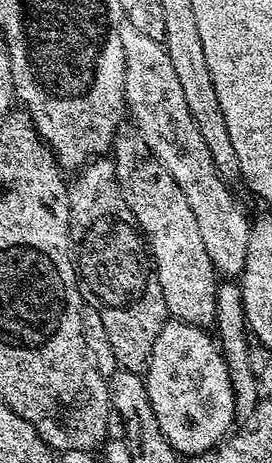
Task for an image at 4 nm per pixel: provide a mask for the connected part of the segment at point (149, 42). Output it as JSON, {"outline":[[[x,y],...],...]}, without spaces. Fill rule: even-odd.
{"outline":[[[124,20],[120,26],[125,58],[125,92],[129,117],[133,118],[135,131],[141,135],[148,148],[164,168],[172,173],[180,185],[188,204],[196,215],[203,237],[204,248],[212,259],[214,268],[228,278],[241,277],[245,271],[248,241],[251,239],[251,217],[243,204],[228,187],[229,182],[217,168],[217,164],[200,134],[199,126],[188,108],[184,88],[177,77],[176,68],[165,45]]]}

